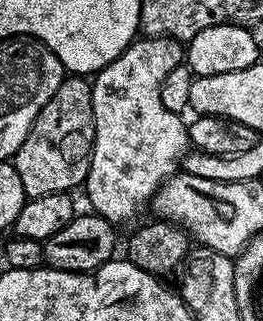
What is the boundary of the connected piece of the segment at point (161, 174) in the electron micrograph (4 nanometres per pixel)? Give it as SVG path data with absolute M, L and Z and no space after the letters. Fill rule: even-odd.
M146 37L129 43L108 66L91 78L94 107L94 143L88 164L88 201L91 212L105 217L113 226L132 221L143 209L147 210L152 197L165 181L181 168L184 154L189 152L188 125L185 118L174 111L166 111L162 104L162 79L185 60L186 49L173 37Z

